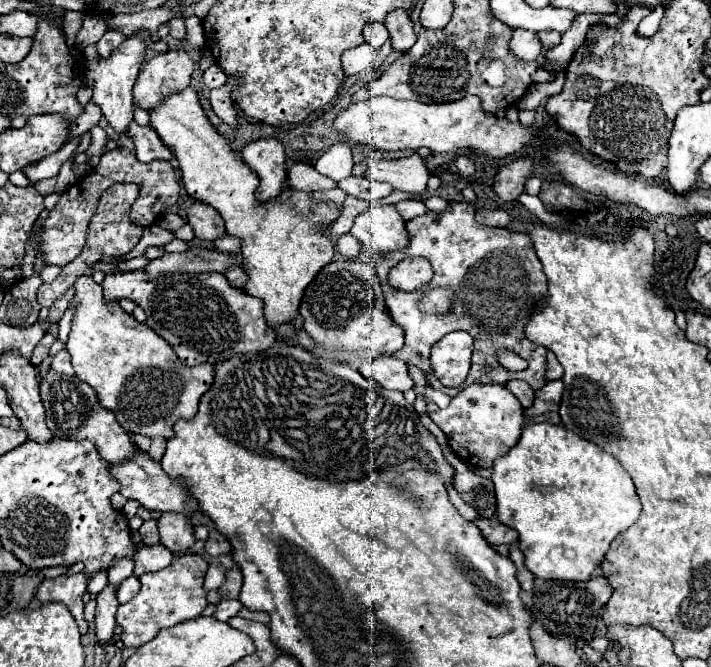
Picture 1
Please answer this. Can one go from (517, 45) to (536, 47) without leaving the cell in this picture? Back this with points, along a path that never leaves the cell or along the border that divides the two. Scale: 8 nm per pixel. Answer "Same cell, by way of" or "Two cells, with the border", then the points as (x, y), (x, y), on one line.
Same cell, by way of (526, 47)

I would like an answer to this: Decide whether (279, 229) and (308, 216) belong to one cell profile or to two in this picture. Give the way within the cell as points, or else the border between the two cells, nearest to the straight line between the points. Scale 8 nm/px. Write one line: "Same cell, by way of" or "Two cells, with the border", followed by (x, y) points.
Same cell, by way of (292, 221)

